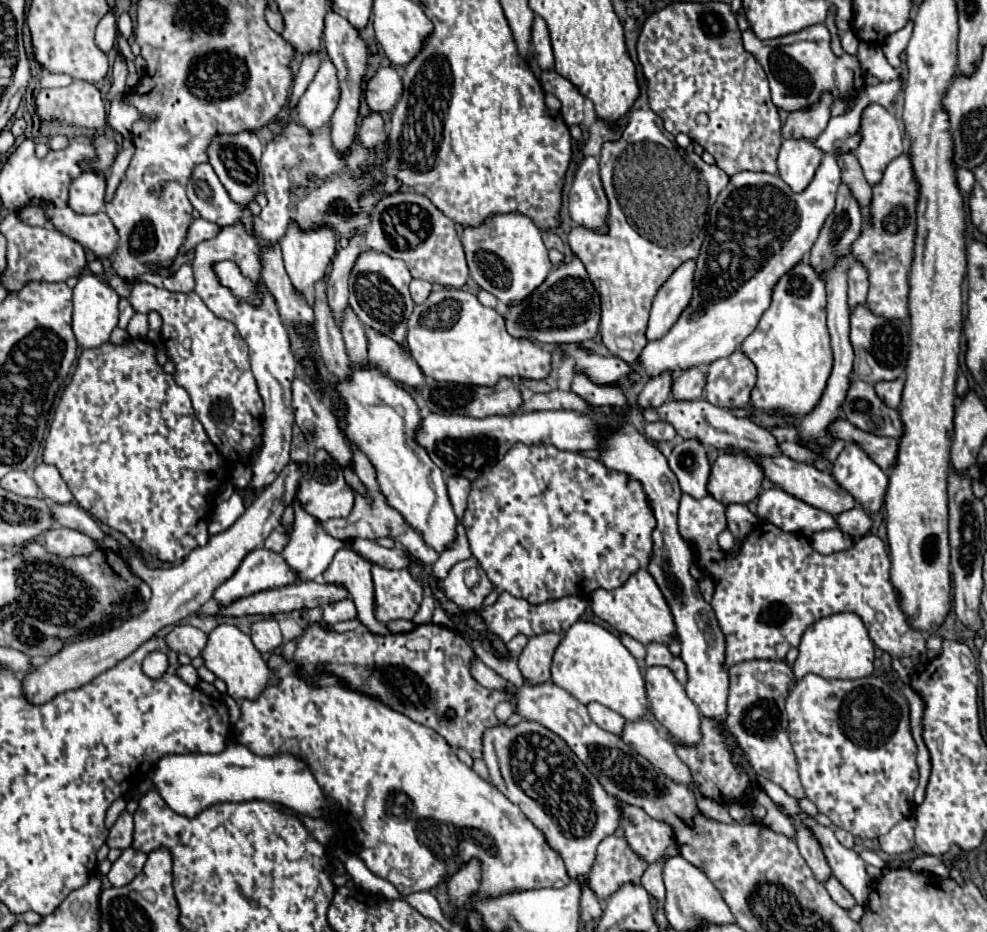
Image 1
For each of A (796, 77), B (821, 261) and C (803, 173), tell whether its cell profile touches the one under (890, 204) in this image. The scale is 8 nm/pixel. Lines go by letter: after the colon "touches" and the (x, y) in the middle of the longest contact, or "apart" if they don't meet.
A: apart
B: touches (855, 241)
C: apart

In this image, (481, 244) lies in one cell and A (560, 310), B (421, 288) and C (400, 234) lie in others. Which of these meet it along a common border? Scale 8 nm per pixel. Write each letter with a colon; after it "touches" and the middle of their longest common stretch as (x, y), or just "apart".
A: touches (534, 290)
B: apart
C: touches (464, 254)

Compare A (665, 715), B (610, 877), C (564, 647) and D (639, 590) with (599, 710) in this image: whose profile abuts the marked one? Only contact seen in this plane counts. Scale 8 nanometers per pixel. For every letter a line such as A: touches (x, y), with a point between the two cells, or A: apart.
A: apart
B: apart
C: touches (609, 708)
D: apart

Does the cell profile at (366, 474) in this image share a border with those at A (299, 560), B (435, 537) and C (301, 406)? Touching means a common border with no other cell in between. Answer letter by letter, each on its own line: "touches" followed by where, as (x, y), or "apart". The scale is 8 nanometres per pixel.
A: touches (332, 535)
B: touches (389, 505)
C: touches (357, 473)

